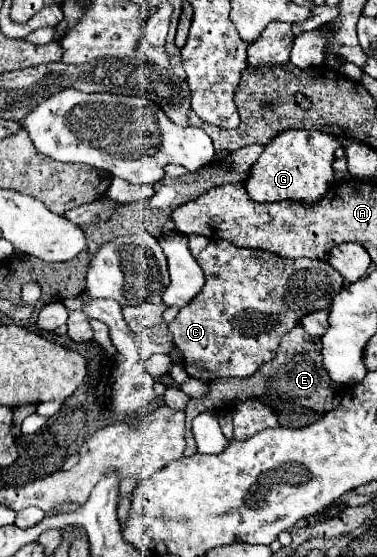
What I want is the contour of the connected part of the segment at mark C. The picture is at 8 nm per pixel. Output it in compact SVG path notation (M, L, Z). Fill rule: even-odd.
M211 241L197 263L205 273L205 285L201 293L169 323L175 347L185 357L185 371L201 381L213 381L219 377L249 377L263 363L275 357L281 337L301 323L301 317L329 309L333 295L341 291L345 279L321 259L285 259L261 249L241 249L229 241Z

